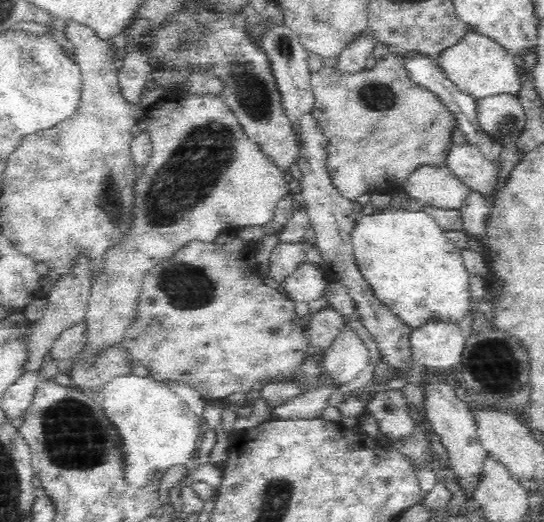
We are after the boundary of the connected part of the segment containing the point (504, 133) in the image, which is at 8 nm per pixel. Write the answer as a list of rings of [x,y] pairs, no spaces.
[[[493,94],[475,103],[477,124],[502,144],[515,142],[526,125],[524,108],[515,94]]]

